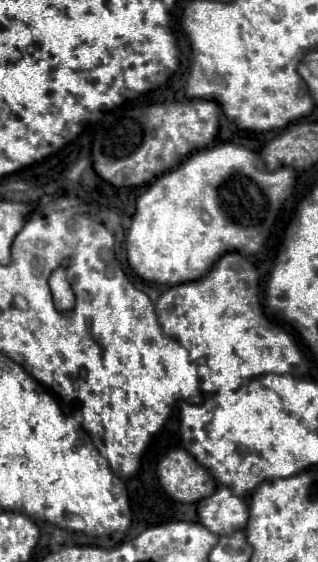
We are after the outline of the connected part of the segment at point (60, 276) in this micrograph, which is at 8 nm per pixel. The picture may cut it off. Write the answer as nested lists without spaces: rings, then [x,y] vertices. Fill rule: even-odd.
[[[56,269],[50,277],[50,289],[54,295],[54,303],[58,307],[58,311],[68,311],[74,307],[74,293],[66,281],[66,273],[64,269]]]

